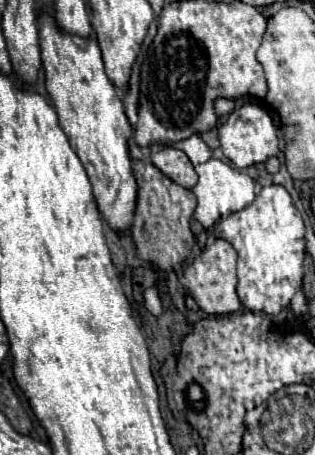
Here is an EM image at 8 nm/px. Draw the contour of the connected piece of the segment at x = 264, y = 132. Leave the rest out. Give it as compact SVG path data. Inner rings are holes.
M247 103L233 113L229 113L227 121L219 127L219 141L221 141L221 151L231 163L239 169L263 163L267 157L275 155L279 151L279 139L277 139L277 129L273 125L273 119L269 113L253 103Z

